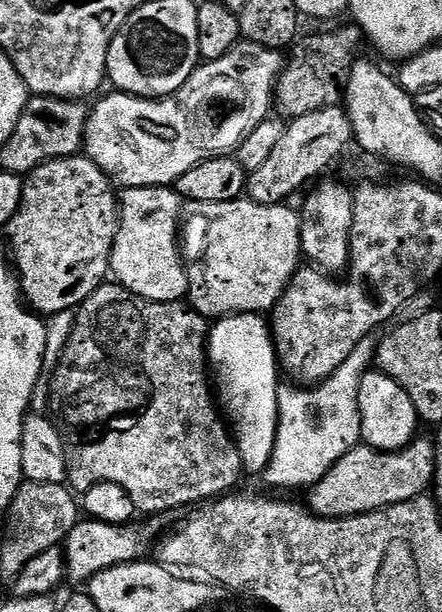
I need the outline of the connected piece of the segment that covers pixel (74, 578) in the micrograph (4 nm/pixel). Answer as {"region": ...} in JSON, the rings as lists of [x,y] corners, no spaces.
{"region":[[[153,517],[148,520],[149,527],[133,527],[119,523],[104,523],[98,519],[86,518],[78,522],[63,543],[65,553],[65,570],[68,582],[88,584],[101,571],[118,567],[124,563],[135,563],[146,558],[154,546],[153,535],[160,536],[160,518]]]}

